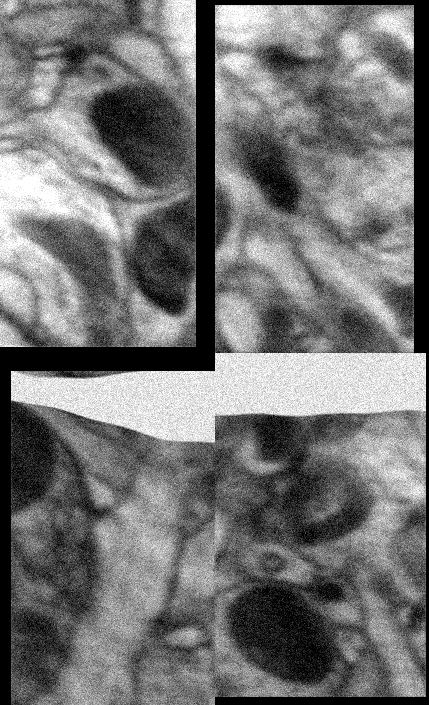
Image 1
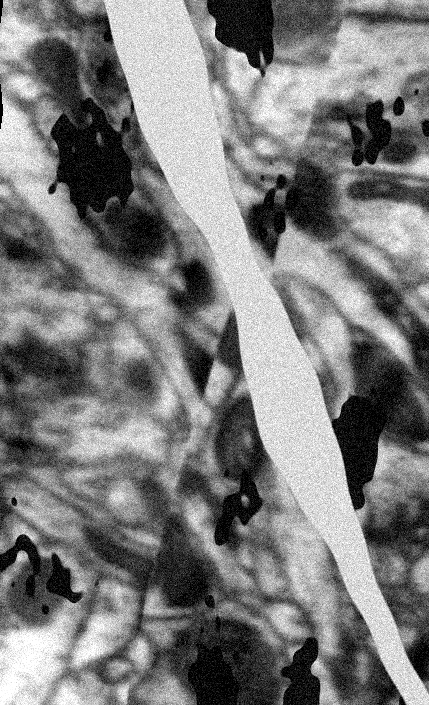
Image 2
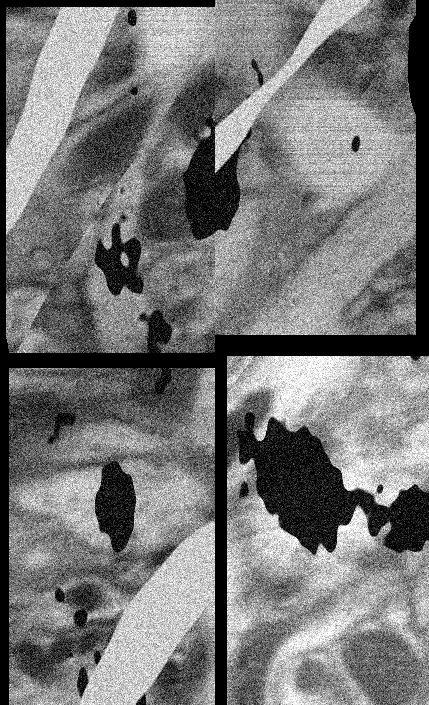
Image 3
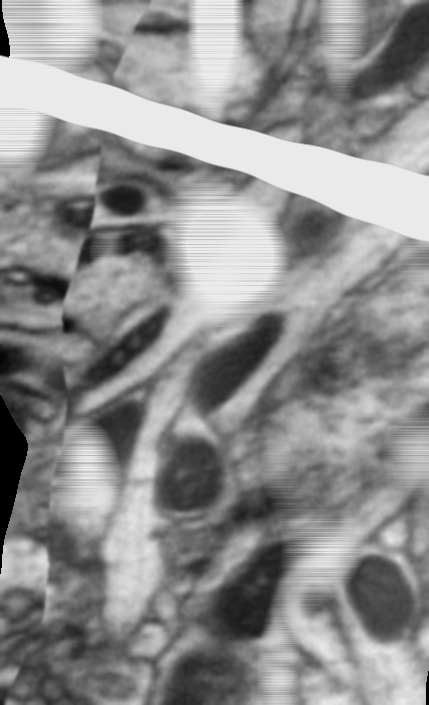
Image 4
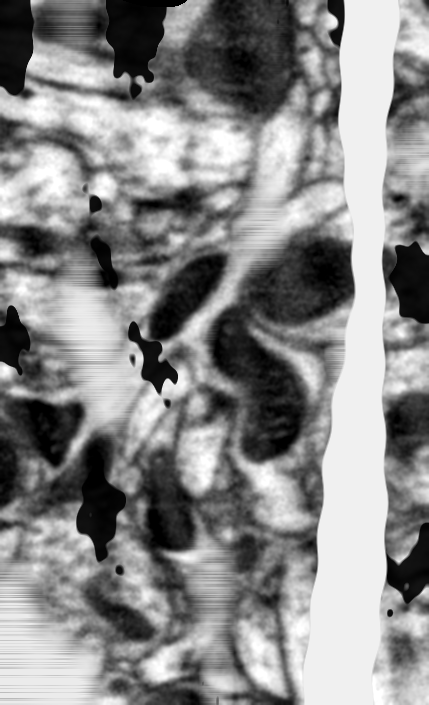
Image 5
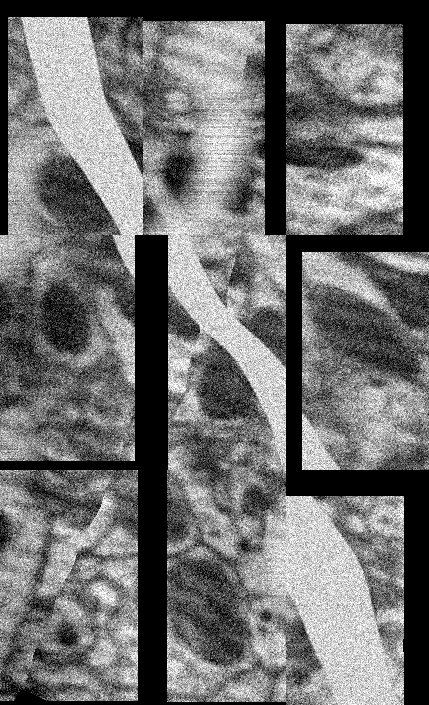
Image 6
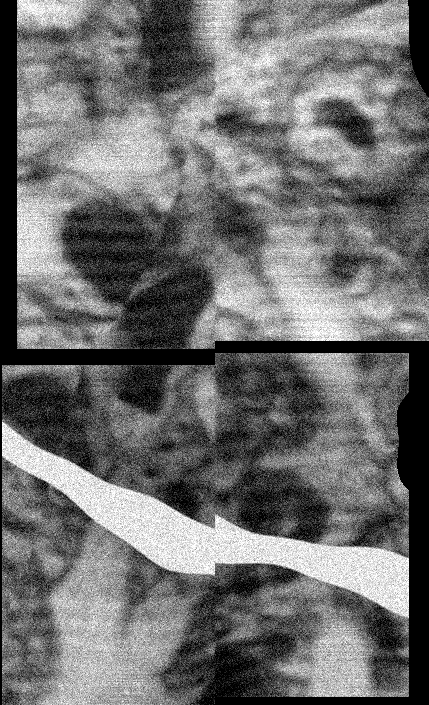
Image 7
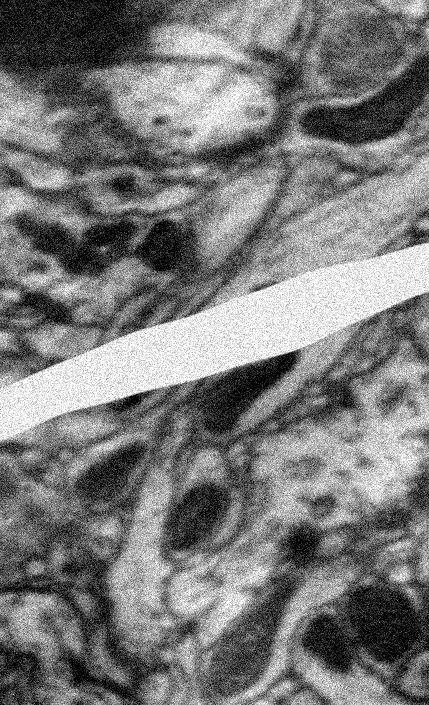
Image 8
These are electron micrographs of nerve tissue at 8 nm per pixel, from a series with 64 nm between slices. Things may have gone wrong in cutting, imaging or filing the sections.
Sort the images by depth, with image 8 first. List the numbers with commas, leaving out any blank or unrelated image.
8, 3, 4, 2, 6, 5, 1, 7

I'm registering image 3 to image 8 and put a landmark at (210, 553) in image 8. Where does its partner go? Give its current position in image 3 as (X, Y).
(188, 247)

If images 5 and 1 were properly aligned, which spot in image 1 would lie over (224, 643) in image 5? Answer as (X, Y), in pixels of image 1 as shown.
(230, 546)

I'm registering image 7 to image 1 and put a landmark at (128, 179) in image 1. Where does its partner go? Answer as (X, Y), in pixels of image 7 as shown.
(101, 299)

